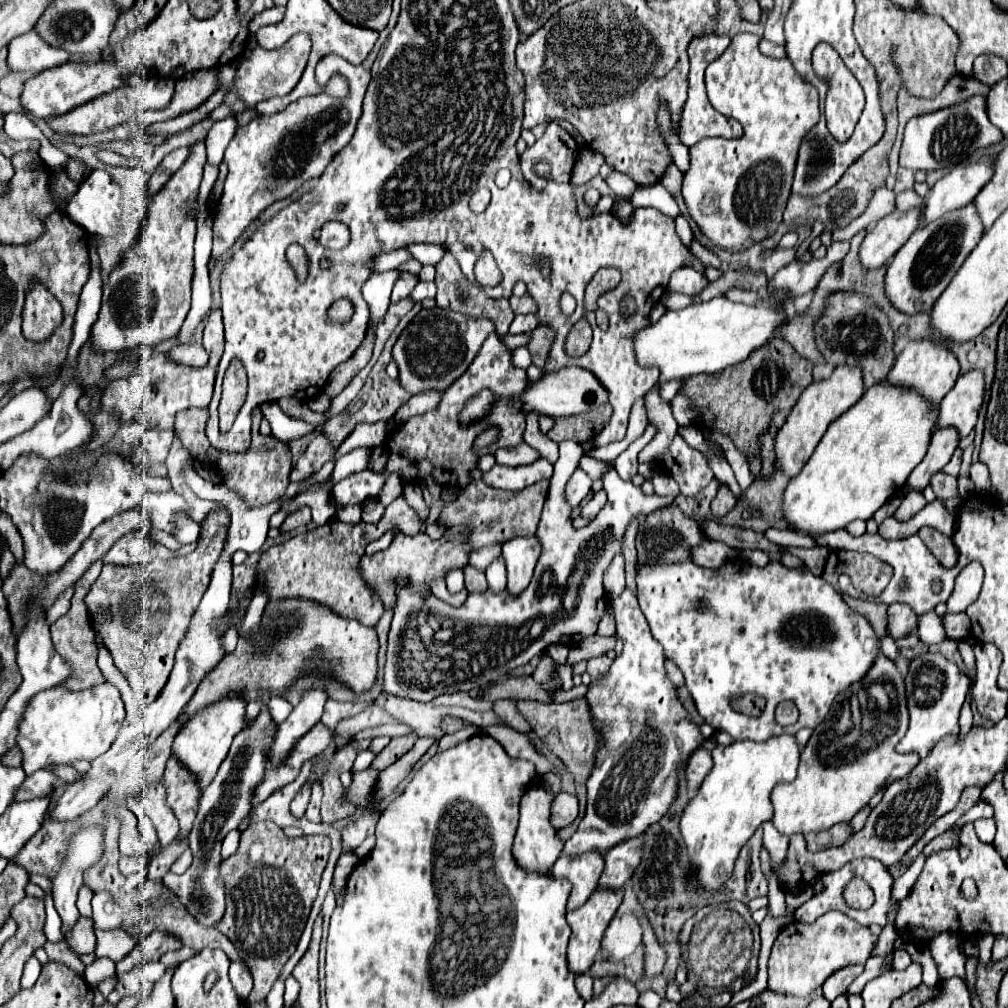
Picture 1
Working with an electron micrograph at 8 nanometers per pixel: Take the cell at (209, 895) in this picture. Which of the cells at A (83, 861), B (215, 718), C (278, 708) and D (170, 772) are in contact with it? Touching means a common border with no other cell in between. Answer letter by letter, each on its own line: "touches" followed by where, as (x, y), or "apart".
A: apart
B: touches (223, 759)
C: touches (270, 712)
D: touches (195, 814)

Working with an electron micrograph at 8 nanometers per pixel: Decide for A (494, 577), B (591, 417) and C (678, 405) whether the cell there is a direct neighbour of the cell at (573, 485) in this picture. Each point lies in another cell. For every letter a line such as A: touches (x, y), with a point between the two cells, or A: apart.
A: apart
B: apart
C: apart

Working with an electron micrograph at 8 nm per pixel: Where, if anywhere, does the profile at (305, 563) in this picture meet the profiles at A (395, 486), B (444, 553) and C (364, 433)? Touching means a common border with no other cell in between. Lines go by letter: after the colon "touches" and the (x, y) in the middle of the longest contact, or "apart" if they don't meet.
A: touches (393, 501)
B: touches (367, 585)
C: apart

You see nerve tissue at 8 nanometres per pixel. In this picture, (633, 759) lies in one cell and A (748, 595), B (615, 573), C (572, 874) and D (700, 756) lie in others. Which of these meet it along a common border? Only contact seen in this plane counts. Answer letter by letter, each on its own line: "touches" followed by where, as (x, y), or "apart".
A: touches (649, 626)
B: touches (620, 594)
C: touches (582, 853)
D: touches (690, 755)

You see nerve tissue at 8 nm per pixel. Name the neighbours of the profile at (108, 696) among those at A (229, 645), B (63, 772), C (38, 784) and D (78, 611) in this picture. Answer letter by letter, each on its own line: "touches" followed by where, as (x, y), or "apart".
A: apart
B: touches (62, 763)
C: touches (36, 771)
D: touches (82, 689)

